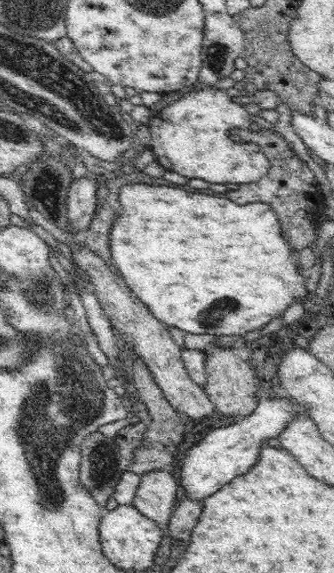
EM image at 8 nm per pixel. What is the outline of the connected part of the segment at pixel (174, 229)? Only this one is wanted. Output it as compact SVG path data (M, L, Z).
M146 183L123 185L118 197L121 211L116 214L110 232L114 266L125 278L127 287L163 325L191 334L245 334L263 327L308 292L306 279L291 258L293 250L287 238L281 236L279 216L272 205L257 202L239 206L219 196L191 194L179 188Z

